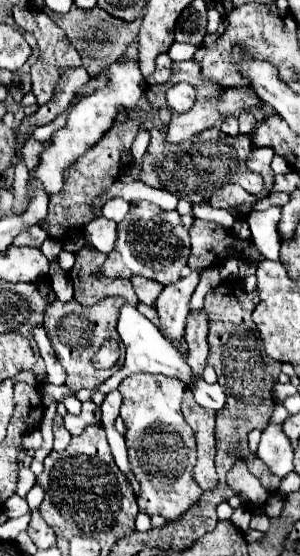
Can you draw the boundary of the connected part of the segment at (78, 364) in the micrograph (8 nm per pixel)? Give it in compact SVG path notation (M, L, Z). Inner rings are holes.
M108 296L108 298L100 300L100 302L98 302L96 306L92 306L92 308L84 308L84 306L80 306L76 300L68 302L68 304L62 304L60 300L56 300L56 302L52 302L52 304L46 308L46 314L44 314L44 330L46 330L46 334L48 334L50 340L52 340L52 346L54 346L54 350L56 350L58 360L62 362L62 366L64 366L66 372L68 372L66 386L70 386L72 390L80 390L80 388L92 390L92 388L100 386L102 382L106 382L108 378L122 367L120 364L124 363L126 351L118 332L116 332L116 318L118 318L120 306L122 306L124 302L126 302L126 300L124 300L122 296ZM106 340L116 340L119 347L121 347L121 360L118 366L101 371L92 366L91 359Z

